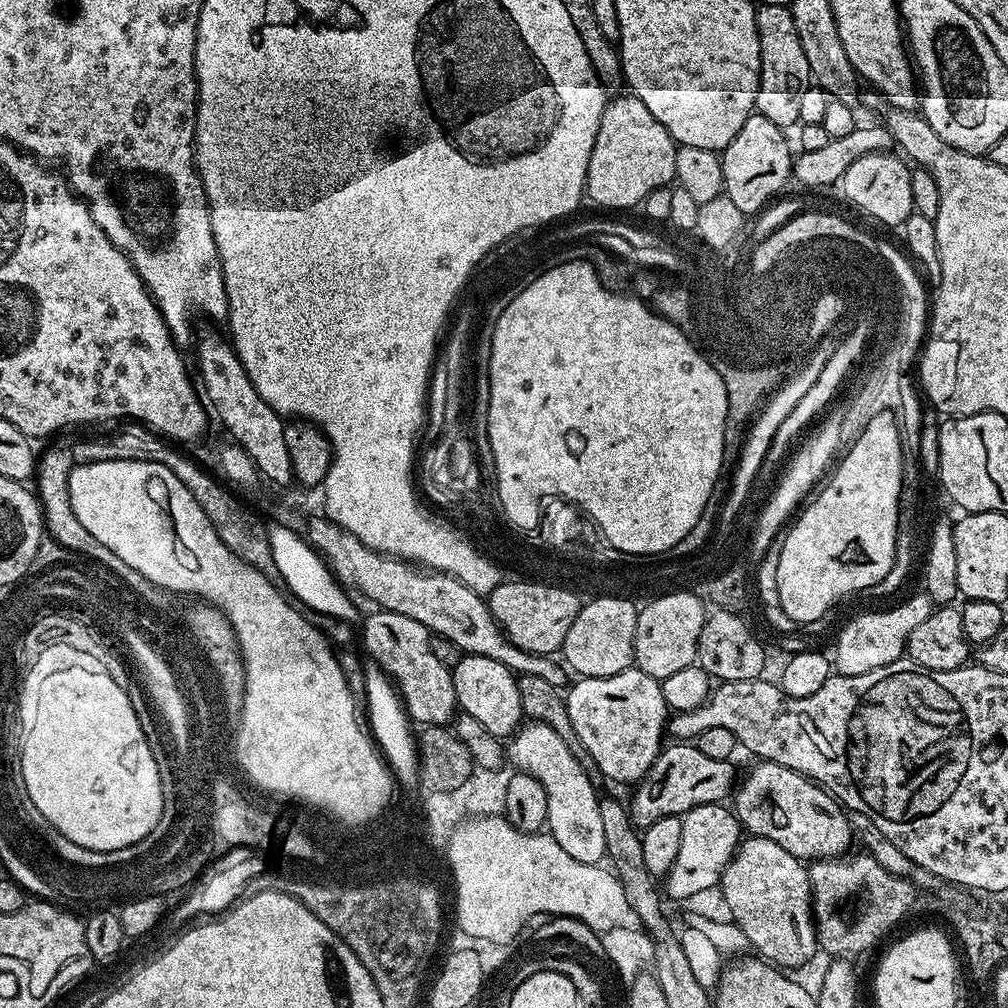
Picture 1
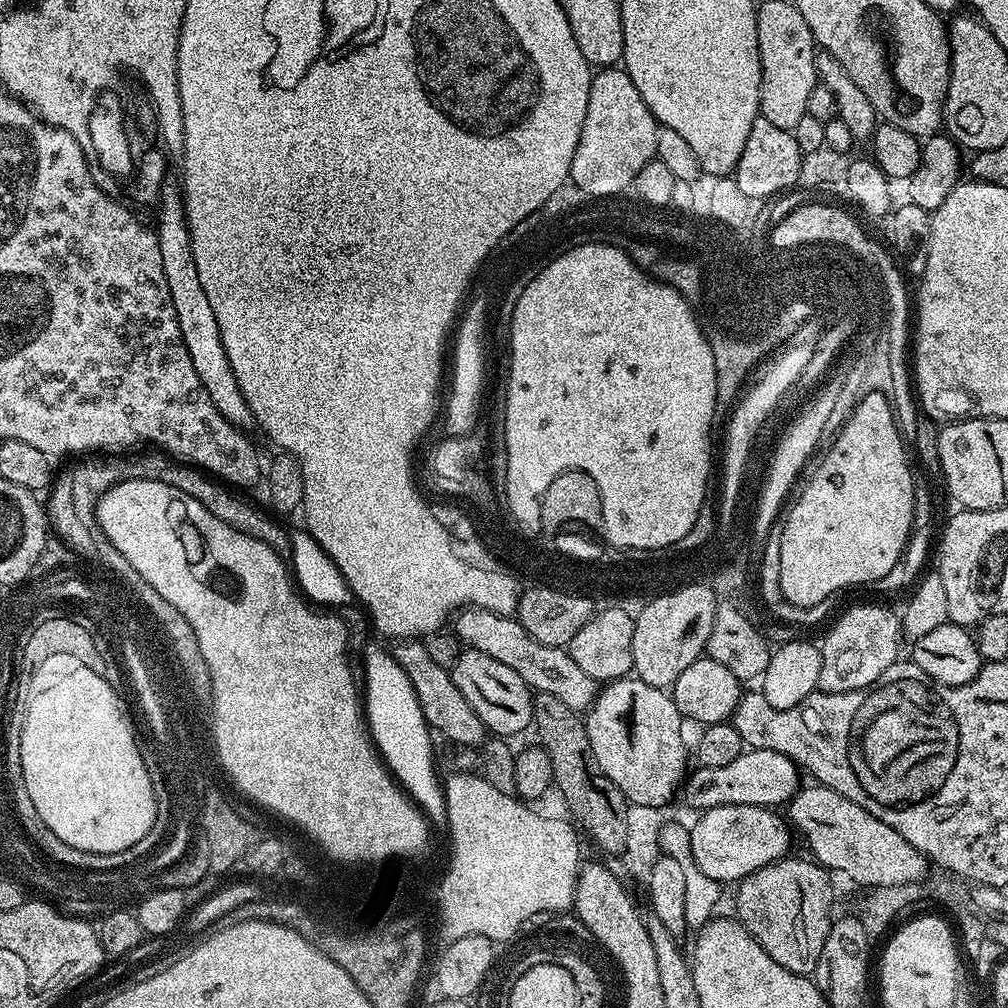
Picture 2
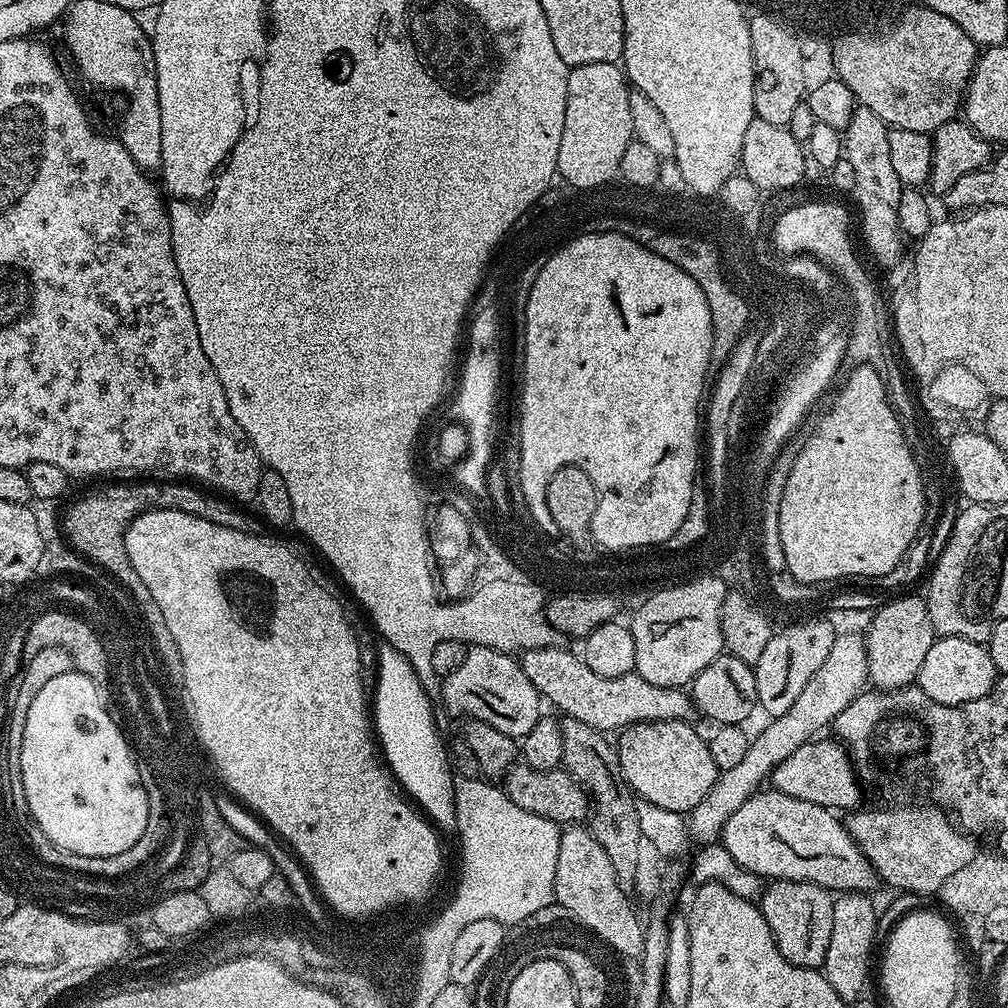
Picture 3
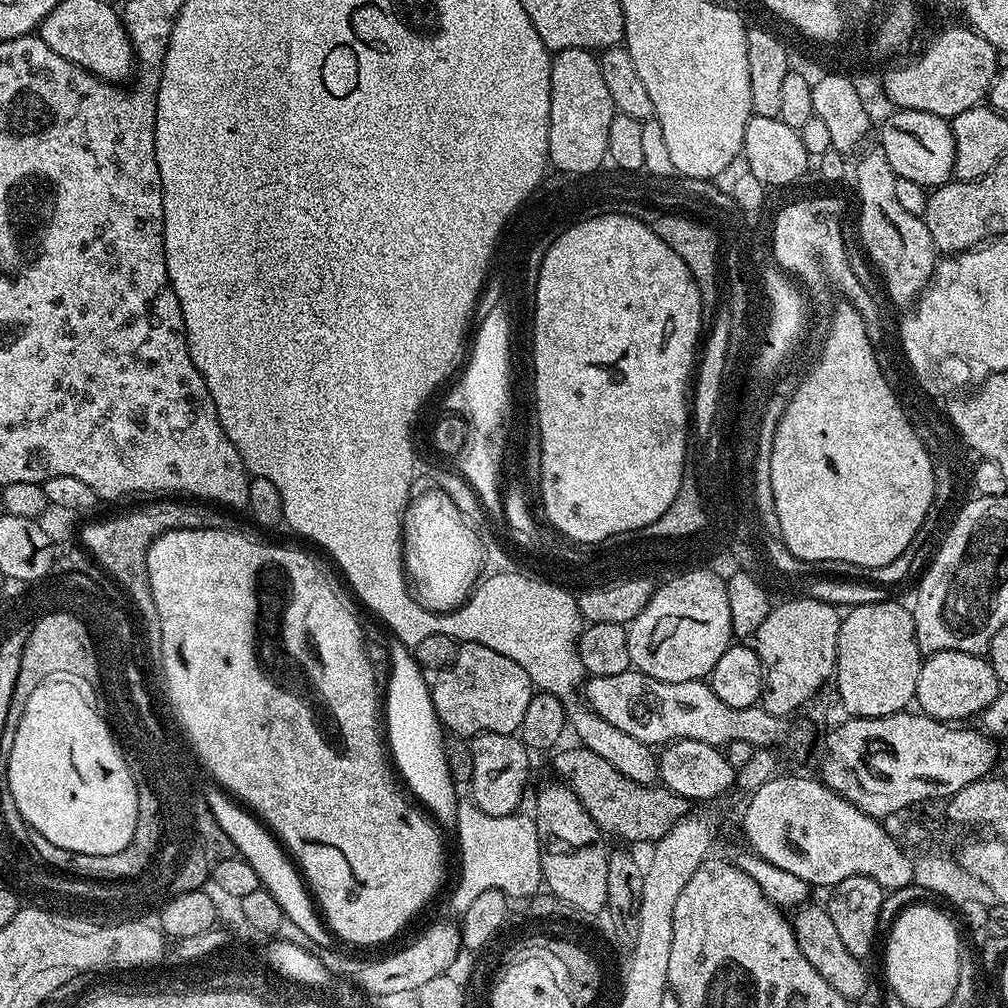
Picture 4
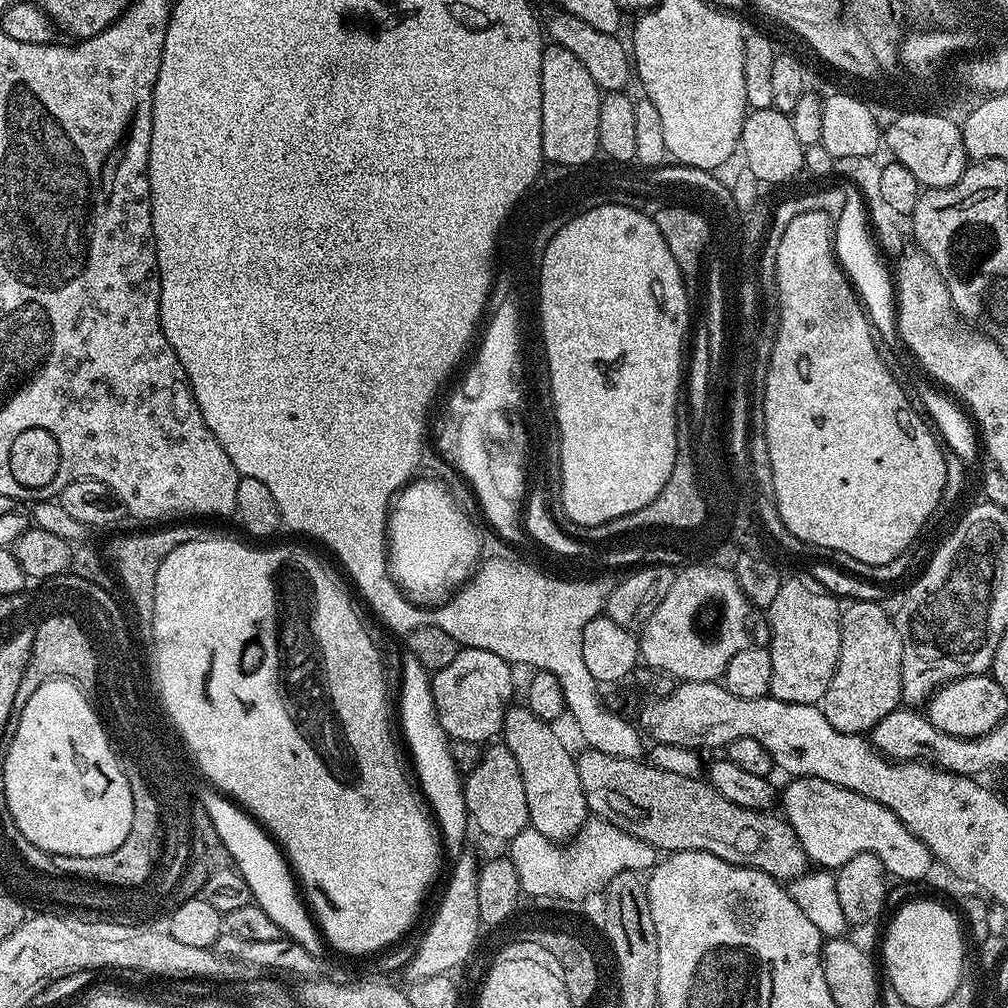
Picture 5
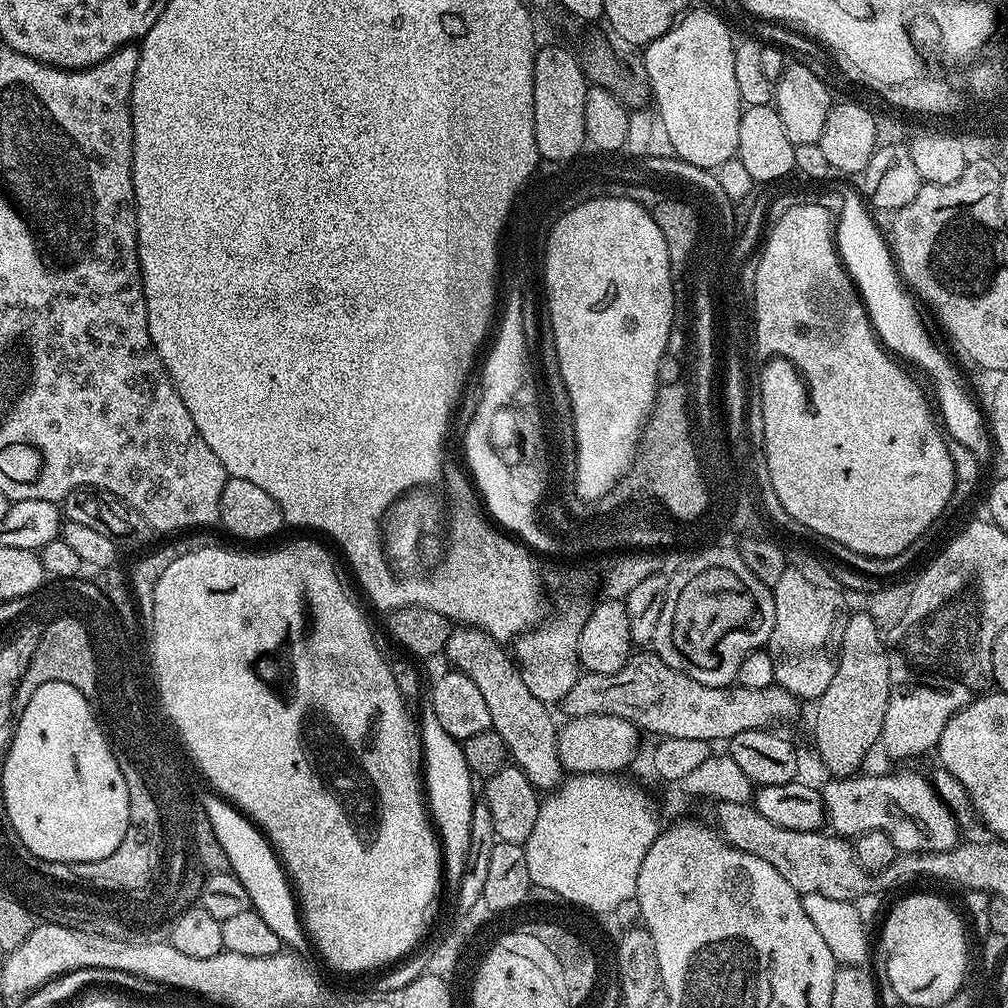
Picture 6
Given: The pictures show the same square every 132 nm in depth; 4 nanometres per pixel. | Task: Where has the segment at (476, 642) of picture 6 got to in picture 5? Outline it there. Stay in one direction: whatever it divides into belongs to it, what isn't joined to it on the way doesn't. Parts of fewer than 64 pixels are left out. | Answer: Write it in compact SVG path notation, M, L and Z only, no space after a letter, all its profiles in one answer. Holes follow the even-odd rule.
M527 706L509 707L504 715L504 731L502 743L508 747L510 754L518 762L518 770L522 770L522 787L526 790L526 810L528 811L529 825L538 830L546 838L557 842L568 842L580 833L580 827L588 823L590 813L586 794L582 794L582 782L578 782L576 756L566 752L565 747L558 742L551 723L537 716Z

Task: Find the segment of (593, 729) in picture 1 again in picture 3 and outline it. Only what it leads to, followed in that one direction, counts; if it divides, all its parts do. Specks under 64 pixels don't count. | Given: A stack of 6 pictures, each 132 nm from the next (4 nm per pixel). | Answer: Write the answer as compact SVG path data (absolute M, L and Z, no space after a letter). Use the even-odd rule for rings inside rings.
M686 720L638 722L619 733L620 741L614 744L618 772L637 797L665 810L687 814L710 794L718 770L707 739L700 737L692 726Z

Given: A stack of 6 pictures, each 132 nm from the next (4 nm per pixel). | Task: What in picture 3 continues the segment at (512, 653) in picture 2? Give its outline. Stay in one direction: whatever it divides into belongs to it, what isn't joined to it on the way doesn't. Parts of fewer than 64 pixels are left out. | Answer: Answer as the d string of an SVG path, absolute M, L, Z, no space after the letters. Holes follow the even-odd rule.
M560 647L535 648L519 657L522 670L526 670L526 678L534 682L534 690L538 690L547 703L549 700L560 714L578 718L578 722L586 722L586 726L594 726L594 730L605 734L615 733L638 722L693 719L694 705L687 691L654 686L654 682L646 682L646 678L635 672L622 678L602 678L594 674L594 670L590 670L577 653L575 656Z

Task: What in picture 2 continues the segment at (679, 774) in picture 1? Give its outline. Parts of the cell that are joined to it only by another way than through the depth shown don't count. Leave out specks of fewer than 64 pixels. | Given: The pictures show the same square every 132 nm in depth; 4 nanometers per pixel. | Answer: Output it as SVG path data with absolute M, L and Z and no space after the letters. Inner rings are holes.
M748 748L727 766L697 767L695 771L685 779L682 785L682 800L690 807L701 810L731 804L762 806L763 808L784 806L802 787L801 769L797 768L796 763L786 754L778 754L778 750Z

